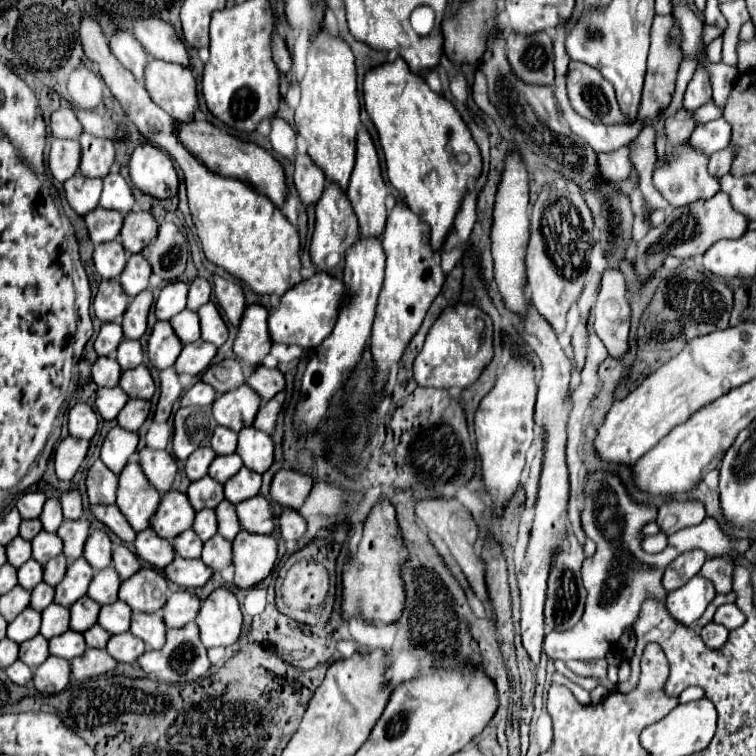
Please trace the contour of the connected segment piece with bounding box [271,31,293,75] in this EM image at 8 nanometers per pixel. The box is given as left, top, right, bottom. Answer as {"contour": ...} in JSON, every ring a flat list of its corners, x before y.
{"contour":[[277,31,273,33,271,47,273,47,273,61,277,63,279,71,281,71,283,75,289,75,291,65,293,65,293,61,291,61,291,53,289,53,289,49,287,49,287,45,285,45,285,39,283,39,281,35,277,35]]}

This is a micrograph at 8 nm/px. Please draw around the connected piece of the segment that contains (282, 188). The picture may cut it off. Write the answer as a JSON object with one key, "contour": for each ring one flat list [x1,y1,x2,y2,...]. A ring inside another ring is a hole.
{"contour":[[193,121,193,123,177,123,177,135,181,143,193,151,195,157,199,157,213,173,225,175,225,177,235,177,241,179,243,183,249,183,255,187,259,193,269,197,277,209,283,209,283,203,287,201,287,183,285,183,285,173,283,165,263,147,255,143,241,141,221,129,217,129,209,121],[269,193,269,195,267,195]]}

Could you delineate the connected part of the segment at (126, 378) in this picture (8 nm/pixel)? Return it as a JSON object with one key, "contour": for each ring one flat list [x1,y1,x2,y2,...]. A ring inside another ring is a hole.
{"contour":[[145,365,123,371,119,387,133,399,151,399,155,395,155,381]]}

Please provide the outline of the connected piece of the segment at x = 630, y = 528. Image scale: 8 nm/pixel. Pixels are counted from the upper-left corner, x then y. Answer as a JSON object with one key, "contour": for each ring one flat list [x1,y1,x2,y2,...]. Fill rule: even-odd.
{"contour":[[597,471,587,479,585,511,581,519,585,535,597,543,595,555,585,559,581,569,583,583,587,589,587,605,581,621,573,629,551,631,545,637,543,649,551,659,595,661,605,659,611,651,617,651,623,631,637,621,637,615,641,613,641,603,645,603,645,599,667,599,667,591,661,585,661,577,667,565,677,555,693,549,703,549,711,555,727,555,731,549,747,551,749,547,747,539,737,543,731,541,731,537,721,531,715,519,705,517,699,525,669,535,669,545,661,553,649,555,641,549,641,527,653,521,655,517,657,509,633,503,615,475],[613,589,617,591,617,595,613,595]]}

